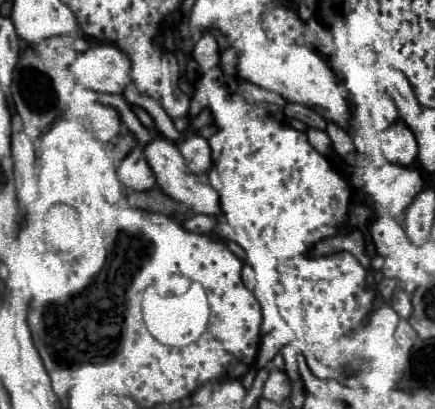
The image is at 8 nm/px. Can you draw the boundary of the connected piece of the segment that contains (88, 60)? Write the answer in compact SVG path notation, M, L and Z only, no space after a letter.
M95 45L79 53L71 65L71 77L97 93L123 93L129 83L129 59L113 45Z

